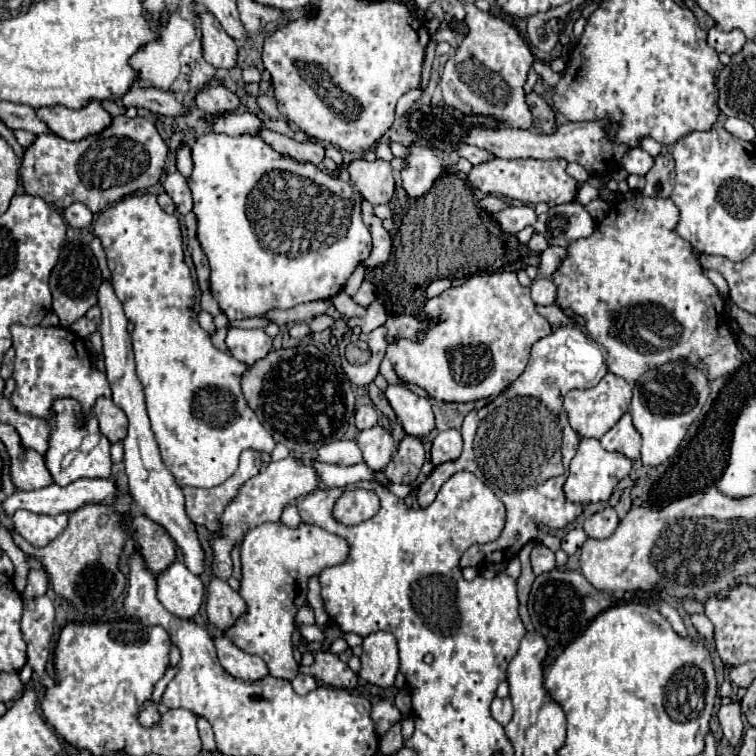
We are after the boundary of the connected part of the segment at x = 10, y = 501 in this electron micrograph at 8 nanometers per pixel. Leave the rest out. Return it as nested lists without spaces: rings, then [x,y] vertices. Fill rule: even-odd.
[[[82,478],[82,480],[76,480],[68,486],[58,486],[58,484],[50,484],[50,486],[44,486],[40,490],[30,490],[30,492],[24,492],[24,490],[16,490],[12,496],[8,496],[4,502],[2,502],[2,510],[4,514],[12,516],[18,508],[24,508],[24,510],[30,510],[30,512],[36,512],[36,514],[60,514],[60,512],[74,512],[76,508],[88,504],[88,502],[102,502],[102,504],[110,504],[114,498],[116,498],[118,490],[116,490],[116,484],[112,478]]]

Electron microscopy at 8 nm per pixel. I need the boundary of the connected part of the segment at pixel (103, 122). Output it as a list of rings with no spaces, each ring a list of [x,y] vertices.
[[[92,102],[80,110],[48,106],[36,112],[50,126],[50,130],[64,140],[84,140],[88,136],[100,134],[112,124],[112,114],[104,110],[100,102]]]

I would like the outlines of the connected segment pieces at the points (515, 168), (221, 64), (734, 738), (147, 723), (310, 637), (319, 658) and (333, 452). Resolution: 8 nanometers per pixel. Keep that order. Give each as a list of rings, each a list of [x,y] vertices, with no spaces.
[[[492,158],[488,162],[472,166],[468,174],[468,182],[484,194],[502,194],[504,198],[510,198],[510,200],[520,200],[520,202],[530,202],[530,204],[546,202],[548,206],[558,206],[558,204],[574,202],[576,192],[578,192],[578,182],[572,176],[568,176],[566,166],[568,162],[562,158],[554,158],[554,160]]]
[[[210,12],[200,14],[200,18],[202,18],[200,22],[202,22],[204,60],[214,68],[226,68],[226,70],[234,68],[238,58],[236,42],[224,32],[220,22]]]
[[[732,702],[726,704],[718,710],[718,720],[724,732],[724,738],[730,742],[730,746],[740,746],[740,738],[742,738],[742,718],[740,718],[740,704]]]
[[[146,700],[146,702],[140,706],[138,722],[140,722],[144,728],[158,726],[158,722],[160,722],[160,712],[158,712],[158,708],[156,708],[154,700]]]
[[[296,626],[296,628],[308,642],[314,642],[314,640],[322,642],[324,640],[324,634],[322,634],[322,630],[318,626]]]
[[[312,652],[314,664],[306,668],[312,676],[334,688],[354,688],[358,676],[332,652]]]
[[[336,440],[332,444],[326,444],[318,450],[318,460],[338,466],[352,466],[364,462],[362,452],[354,440]]]

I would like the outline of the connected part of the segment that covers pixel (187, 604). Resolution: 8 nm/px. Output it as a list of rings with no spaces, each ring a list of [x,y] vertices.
[[[176,560],[158,576],[158,600],[174,616],[192,620],[204,602],[204,584]]]

